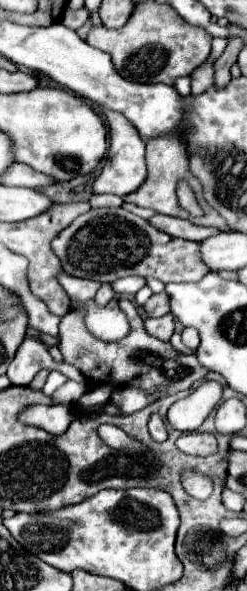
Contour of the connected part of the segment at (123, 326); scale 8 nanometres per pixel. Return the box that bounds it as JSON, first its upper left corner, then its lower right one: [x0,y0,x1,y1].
[82,300,130,342]

